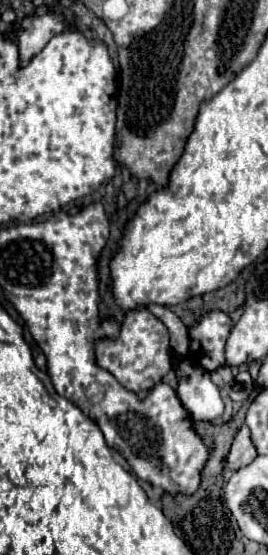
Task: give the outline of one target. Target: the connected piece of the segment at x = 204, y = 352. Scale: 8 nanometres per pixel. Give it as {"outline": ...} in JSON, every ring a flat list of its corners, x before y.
{"outline":[[209,312,189,334,191,336,189,358,207,372,213,372,215,368,223,366,229,330,231,318,225,312]]}

